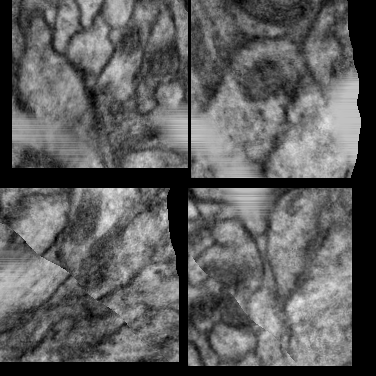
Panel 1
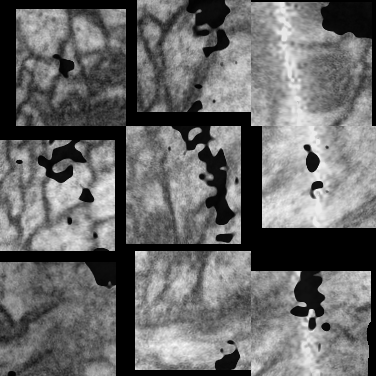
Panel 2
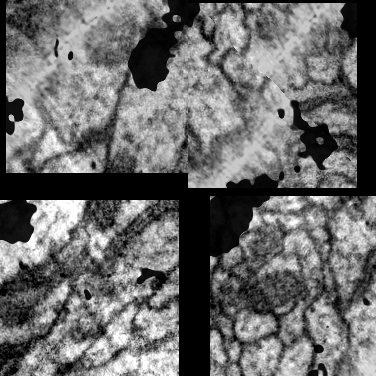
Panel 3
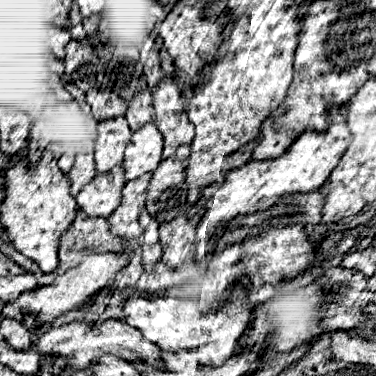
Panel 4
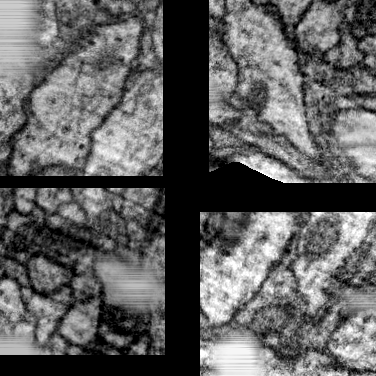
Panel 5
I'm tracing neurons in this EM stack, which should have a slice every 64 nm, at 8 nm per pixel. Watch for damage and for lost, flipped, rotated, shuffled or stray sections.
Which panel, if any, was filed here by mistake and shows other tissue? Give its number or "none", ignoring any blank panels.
none

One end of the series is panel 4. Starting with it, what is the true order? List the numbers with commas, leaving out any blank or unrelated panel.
4, 2, 3, 1, 5

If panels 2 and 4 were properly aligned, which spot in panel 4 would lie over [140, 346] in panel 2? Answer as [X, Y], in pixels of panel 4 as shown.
[146, 324]

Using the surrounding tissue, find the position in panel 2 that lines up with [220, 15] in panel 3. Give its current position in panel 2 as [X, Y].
[52, 229]

